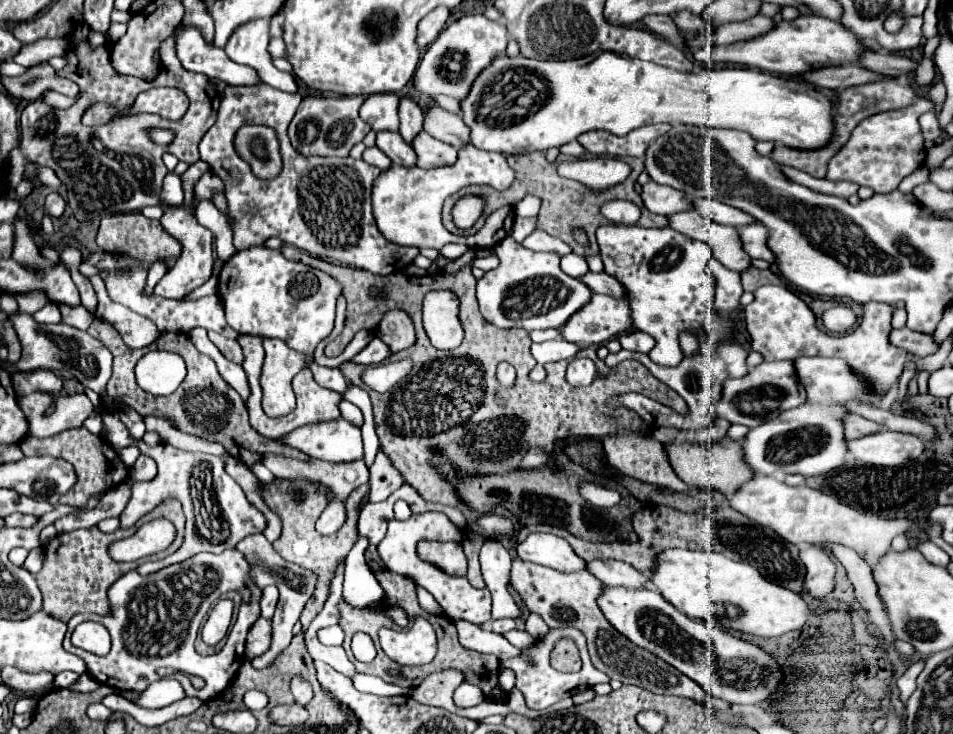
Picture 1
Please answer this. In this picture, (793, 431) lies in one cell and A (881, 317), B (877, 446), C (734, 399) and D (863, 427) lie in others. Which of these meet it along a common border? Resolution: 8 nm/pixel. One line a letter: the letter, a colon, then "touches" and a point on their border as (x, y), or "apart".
A: touches (846, 364)
B: touches (846, 447)
C: touches (791, 408)
D: touches (842, 425)

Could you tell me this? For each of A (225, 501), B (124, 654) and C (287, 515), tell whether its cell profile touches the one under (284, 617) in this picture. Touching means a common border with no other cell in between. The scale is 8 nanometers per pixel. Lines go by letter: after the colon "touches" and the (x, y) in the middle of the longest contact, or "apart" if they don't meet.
A: touches (247, 535)
B: touches (249, 569)
C: touches (301, 567)

